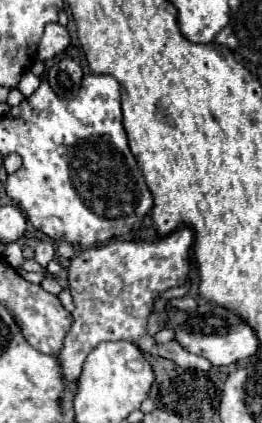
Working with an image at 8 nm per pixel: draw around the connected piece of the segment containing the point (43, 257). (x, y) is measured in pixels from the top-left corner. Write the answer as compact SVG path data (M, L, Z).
M45 238L45 240L37 242L37 246L35 246L35 260L41 266L47 266L53 260L53 256L55 256L53 245L54 242L50 238Z

